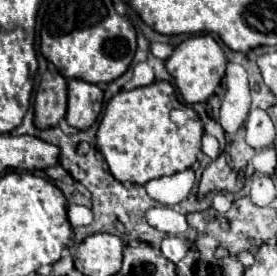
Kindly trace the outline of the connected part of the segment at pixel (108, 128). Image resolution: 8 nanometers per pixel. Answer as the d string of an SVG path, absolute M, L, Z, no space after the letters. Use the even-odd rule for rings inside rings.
M157 80L145 88L121 90L107 104L99 130L97 148L109 164L109 172L119 182L145 184L161 176L173 176L191 168L201 154L204 125L191 107L182 104L175 96L171 82ZM171 108L181 108L188 115L187 126L177 126L171 120Z

